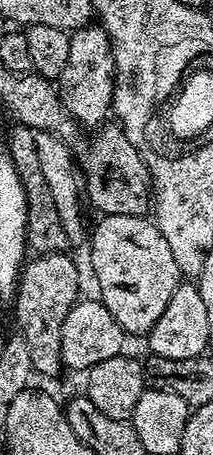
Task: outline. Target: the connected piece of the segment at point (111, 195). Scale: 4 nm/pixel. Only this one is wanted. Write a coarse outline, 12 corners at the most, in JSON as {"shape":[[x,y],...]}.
{"shape":[[118,124],[81,157],[86,200],[100,214],[153,205],[144,154]]}

